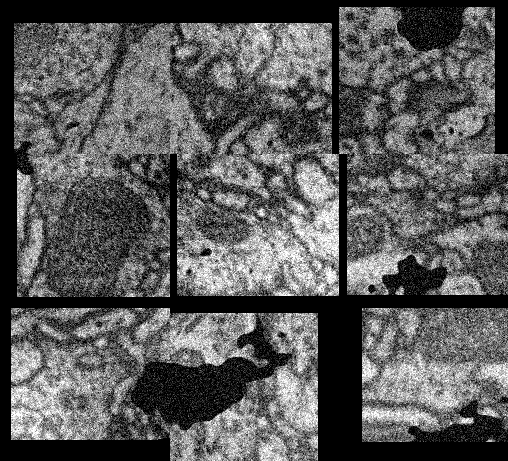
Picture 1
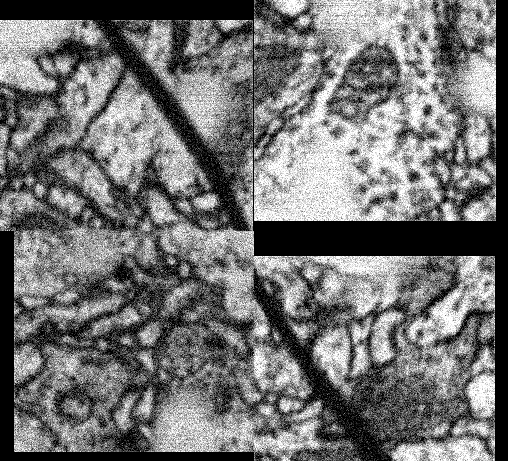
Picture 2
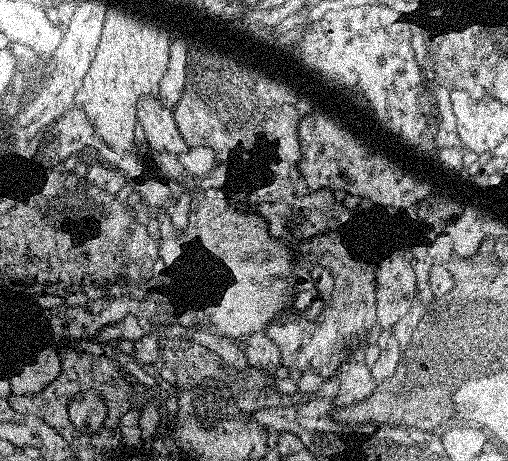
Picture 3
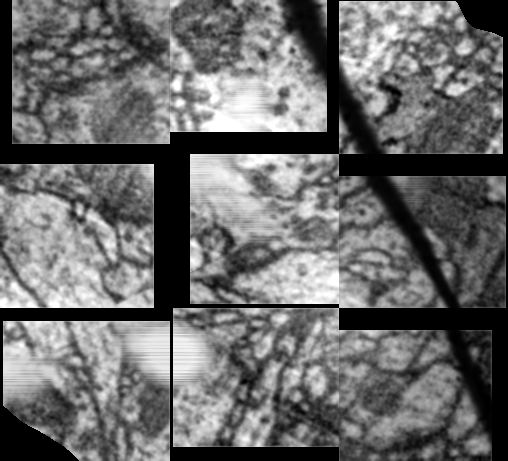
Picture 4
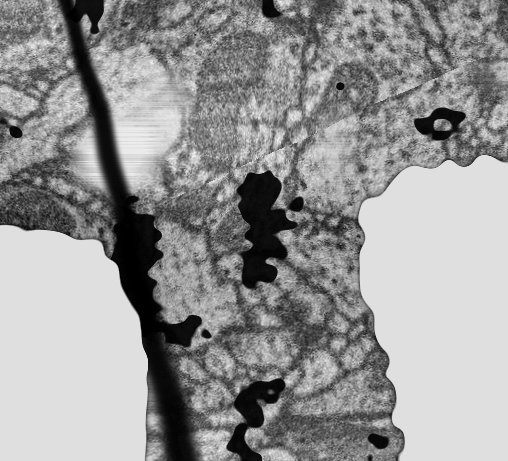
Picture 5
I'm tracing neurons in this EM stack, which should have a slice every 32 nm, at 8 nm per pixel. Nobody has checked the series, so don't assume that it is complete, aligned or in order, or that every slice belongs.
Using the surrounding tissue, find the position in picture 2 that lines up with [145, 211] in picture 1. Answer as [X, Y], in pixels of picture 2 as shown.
[298, 64]

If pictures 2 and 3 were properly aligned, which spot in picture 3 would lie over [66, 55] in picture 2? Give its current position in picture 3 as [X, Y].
[68, 6]

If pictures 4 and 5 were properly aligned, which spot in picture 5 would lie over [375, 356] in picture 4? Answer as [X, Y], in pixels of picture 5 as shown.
[196, 385]

